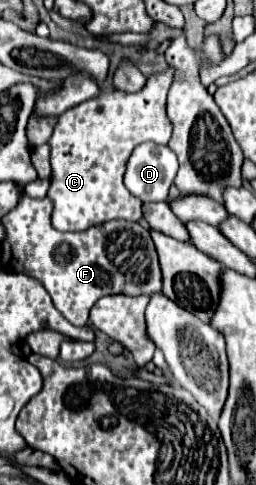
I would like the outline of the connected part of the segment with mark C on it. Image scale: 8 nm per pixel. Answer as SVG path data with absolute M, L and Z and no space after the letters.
M164 70L160 74L154 74L148 78L148 84L144 90L134 94L124 94L118 90L102 92L102 96L82 102L62 114L58 120L54 134L50 136L50 162L52 162L52 184L48 190L50 200L54 202L54 214L52 224L58 230L86 230L90 226L102 224L106 220L122 218L136 222L142 218L142 200L132 196L122 178L126 172L126 162L132 154L132 150L142 142L158 142L168 144L172 134L172 124L166 116L166 94L172 84L172 70Z

